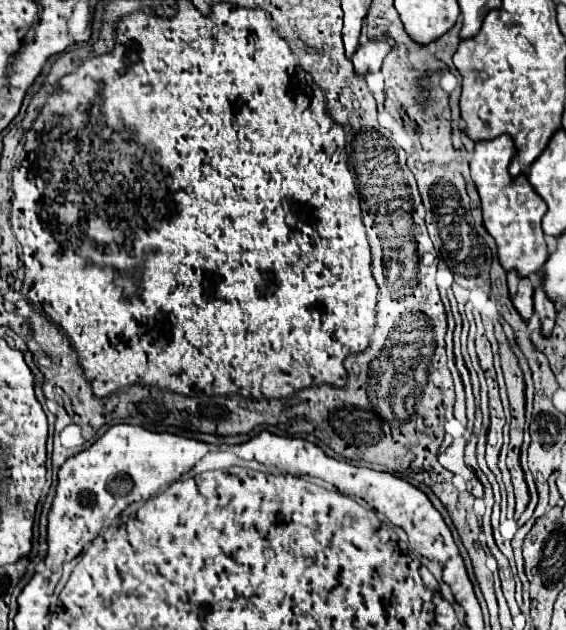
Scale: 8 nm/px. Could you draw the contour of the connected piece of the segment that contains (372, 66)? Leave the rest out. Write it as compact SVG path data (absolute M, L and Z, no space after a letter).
M368 41L366 45L360 45L358 51L352 55L356 75L364 77L368 73L378 73L382 67L382 59L392 45L394 41Z

